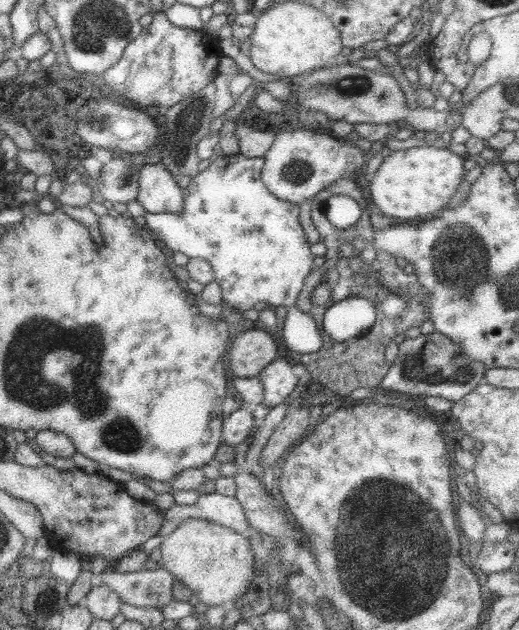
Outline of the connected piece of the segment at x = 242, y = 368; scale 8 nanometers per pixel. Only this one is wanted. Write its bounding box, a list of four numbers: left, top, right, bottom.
[227,330,278,378]

